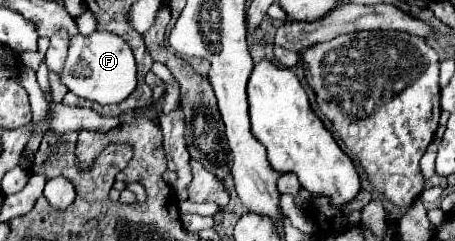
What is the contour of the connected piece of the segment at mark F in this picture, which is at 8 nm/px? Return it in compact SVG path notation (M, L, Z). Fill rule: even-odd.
M95 30L89 36L75 34L69 46L69 56L61 70L61 84L67 86L75 96L93 100L97 104L107 104L107 100L125 100L137 86L137 66L133 52L125 44L125 40L117 38L117 34L109 34L105 30Z

